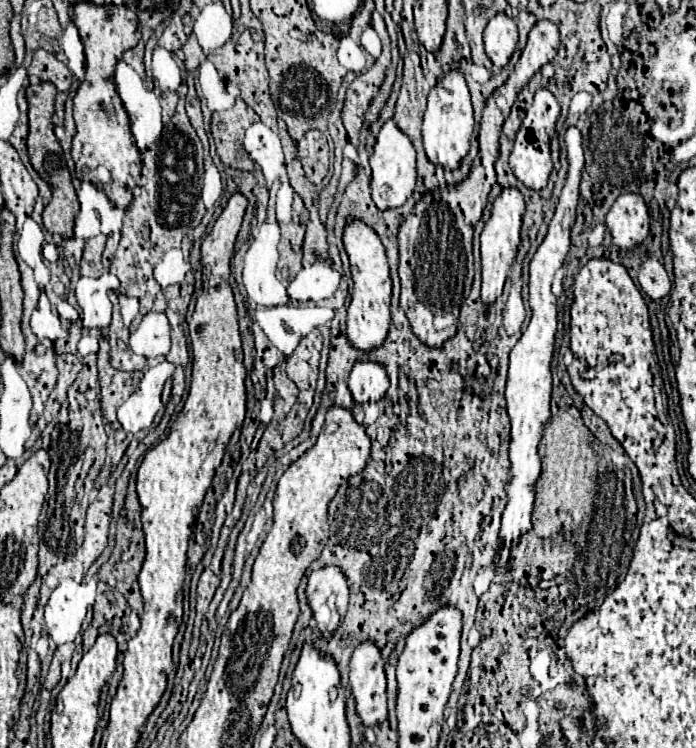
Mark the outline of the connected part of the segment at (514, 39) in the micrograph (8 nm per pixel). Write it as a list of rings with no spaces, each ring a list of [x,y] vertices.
[[[496,14],[484,30],[484,46],[494,66],[504,68],[518,48],[518,28],[506,14]]]

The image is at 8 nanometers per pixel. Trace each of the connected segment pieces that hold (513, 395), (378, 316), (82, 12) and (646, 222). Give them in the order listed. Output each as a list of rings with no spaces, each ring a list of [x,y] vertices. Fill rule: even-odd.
[[[568,128],[566,132],[566,152],[568,152],[568,176],[566,184],[560,194],[560,202],[556,206],[556,214],[548,226],[548,234],[540,248],[536,250],[530,262],[530,308],[532,320],[528,328],[522,332],[522,338],[510,352],[510,368],[508,368],[508,382],[506,382],[506,404],[508,416],[512,420],[510,430],[510,482],[506,484],[506,508],[502,512],[500,524],[500,544],[512,548],[520,542],[522,534],[526,534],[532,526],[530,514],[534,508],[534,486],[540,476],[540,458],[538,458],[538,442],[546,422],[550,420],[550,396],[552,396],[552,352],[554,352],[554,334],[558,326],[558,306],[556,296],[550,290],[552,278],[556,270],[562,266],[568,250],[570,250],[570,230],[576,220],[576,206],[578,206],[578,184],[584,168],[584,150],[582,150],[582,136],[578,128]]]
[[[352,220],[344,230],[344,248],[350,258],[350,270],[352,270],[352,302],[348,306],[348,328],[346,336],[348,342],[362,350],[370,352],[386,340],[388,328],[390,328],[390,292],[392,292],[392,280],[388,274],[388,262],[384,254],[384,246],[376,232],[366,226],[360,220]]]
[[[90,2],[74,4],[76,28],[80,32],[84,52],[86,52],[86,80],[78,88],[74,98],[74,120],[76,120],[76,136],[72,144],[72,160],[76,164],[76,178],[96,182],[92,170],[98,166],[106,166],[112,172],[112,184],[102,186],[108,200],[124,210],[132,202],[132,190],[136,188],[134,178],[130,176],[130,166],[140,162],[138,148],[132,140],[128,114],[122,112],[122,102],[114,88],[114,68],[122,54],[134,48],[140,40],[140,32],[136,26],[136,16],[128,14],[126,8],[116,6],[96,6]]]
[[[640,194],[618,196],[606,216],[606,226],[614,244],[624,246],[624,250],[644,242],[650,232],[650,216],[644,198]]]

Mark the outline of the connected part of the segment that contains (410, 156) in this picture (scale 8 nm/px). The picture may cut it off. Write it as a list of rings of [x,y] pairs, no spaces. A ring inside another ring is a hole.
[[[388,120],[374,144],[374,154],[370,156],[372,166],[372,200],[378,210],[390,210],[402,206],[416,188],[416,152],[412,142],[398,130],[398,126]]]

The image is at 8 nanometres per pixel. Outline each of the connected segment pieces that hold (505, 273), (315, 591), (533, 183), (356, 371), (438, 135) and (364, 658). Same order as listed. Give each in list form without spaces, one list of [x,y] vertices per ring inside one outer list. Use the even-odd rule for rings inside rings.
[[[506,188],[494,202],[494,210],[490,220],[486,222],[482,236],[480,236],[480,250],[482,250],[482,304],[488,310],[496,298],[502,294],[504,282],[510,276],[512,262],[516,258],[520,246],[520,228],[524,216],[524,198],[516,188]]]
[[[326,566],[308,578],[306,584],[306,598],[312,608],[312,618],[316,622],[316,630],[324,634],[328,630],[332,610],[328,606],[328,600],[334,598],[334,608],[338,612],[338,618],[342,622],[348,606],[348,584],[340,568],[336,566]]]
[[[542,88],[536,92],[534,104],[528,108],[526,118],[516,134],[516,142],[510,154],[510,166],[512,166],[514,176],[530,190],[542,190],[554,168],[552,156],[550,156],[550,132],[554,132],[558,116],[560,116],[560,104],[546,88]]]
[[[356,362],[350,372],[348,386],[354,402],[376,402],[388,390],[388,376],[376,362]]]
[[[454,68],[442,80],[438,80],[434,90],[428,94],[428,108],[422,124],[422,140],[428,160],[436,166],[442,166],[444,170],[460,168],[462,158],[470,150],[472,130],[474,130],[474,118],[472,118],[470,92],[462,72]]]
[[[366,640],[360,644],[350,660],[350,692],[356,702],[356,712],[366,728],[374,728],[388,718],[386,710],[386,674],[384,674],[384,658],[374,642]]]

